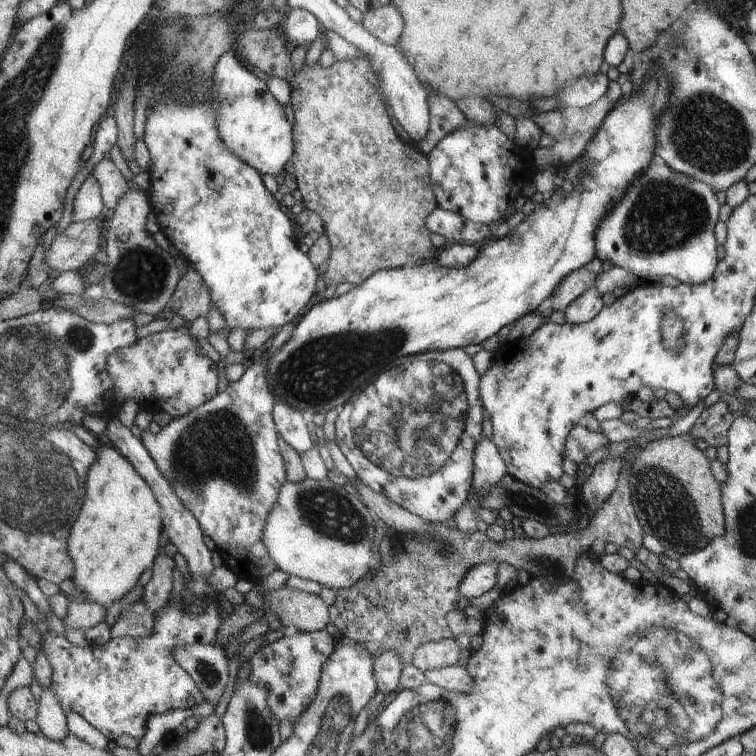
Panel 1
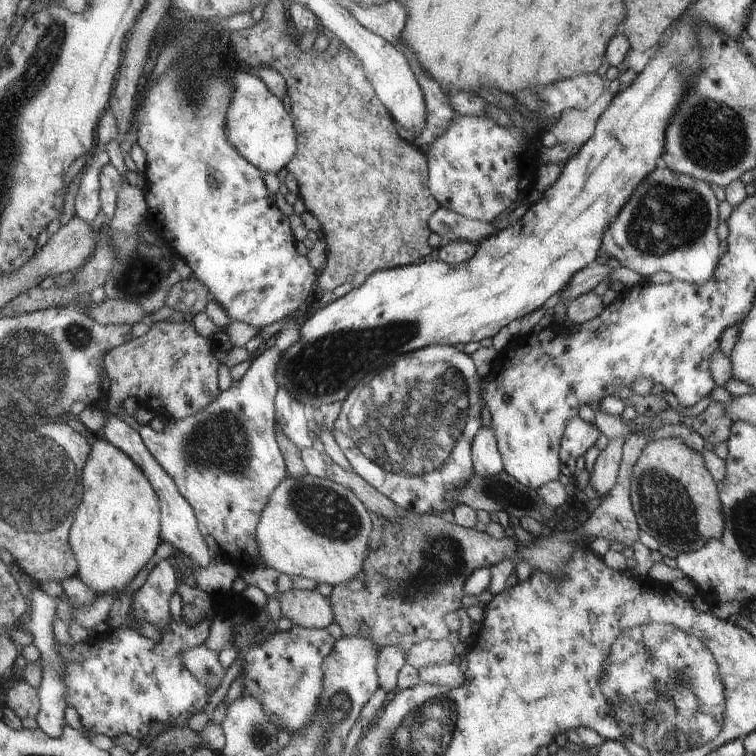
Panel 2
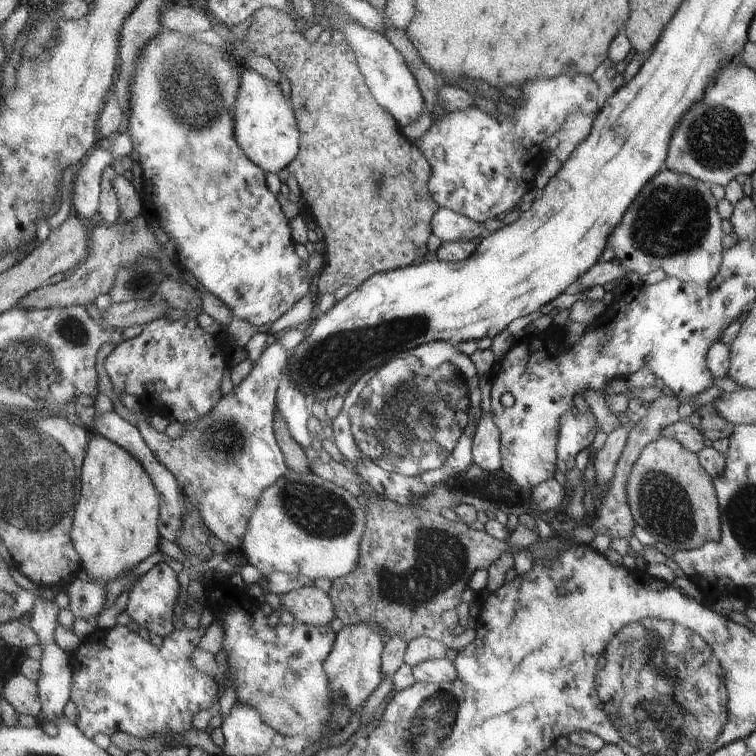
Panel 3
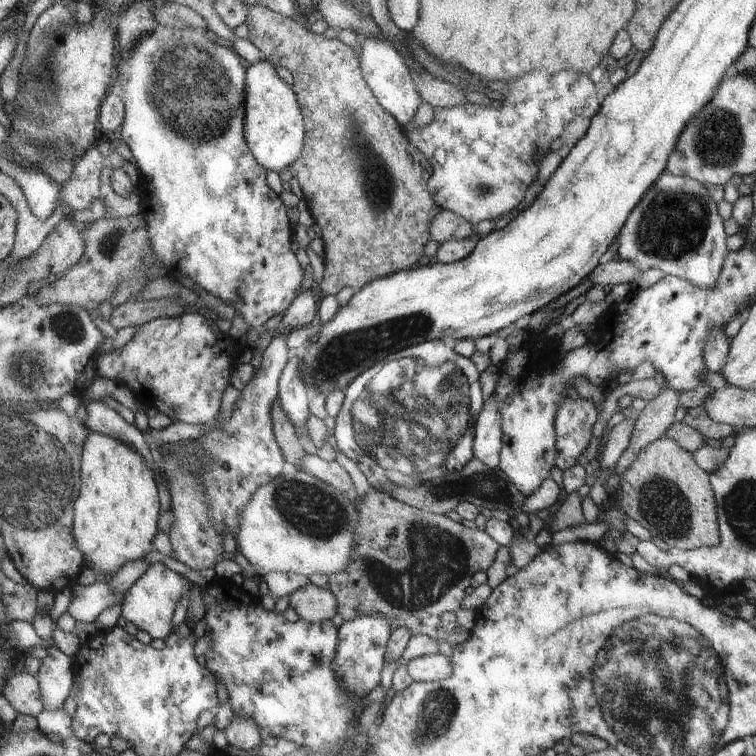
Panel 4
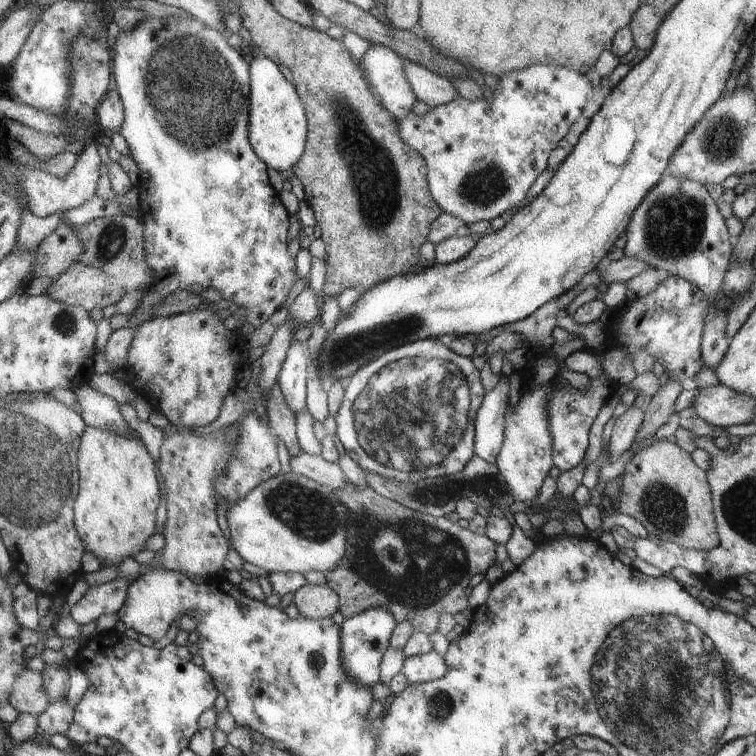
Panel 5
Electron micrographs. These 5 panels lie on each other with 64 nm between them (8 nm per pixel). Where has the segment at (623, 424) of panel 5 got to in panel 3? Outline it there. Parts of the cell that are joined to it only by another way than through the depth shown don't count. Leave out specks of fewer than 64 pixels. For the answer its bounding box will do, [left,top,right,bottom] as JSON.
[593,426,629,486]

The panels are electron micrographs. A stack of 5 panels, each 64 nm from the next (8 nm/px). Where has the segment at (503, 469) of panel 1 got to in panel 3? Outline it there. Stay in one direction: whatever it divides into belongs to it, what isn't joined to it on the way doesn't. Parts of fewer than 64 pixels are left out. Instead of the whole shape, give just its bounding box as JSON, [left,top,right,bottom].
[473,410,501,472]

